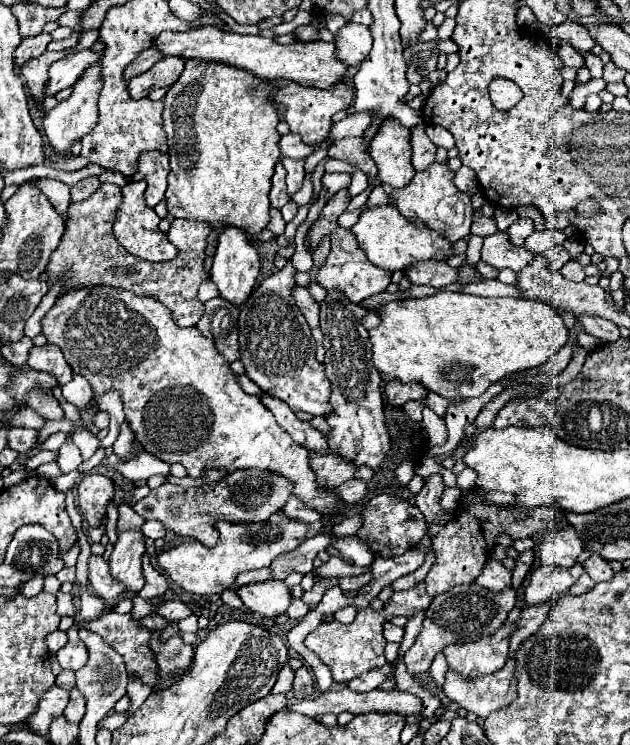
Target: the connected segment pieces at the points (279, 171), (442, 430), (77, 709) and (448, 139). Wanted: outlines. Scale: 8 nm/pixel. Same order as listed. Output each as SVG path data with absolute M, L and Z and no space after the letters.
M277 162L275 166L275 174L271 178L273 186L271 186L271 192L269 192L269 200L271 200L271 206L273 208L283 208L283 204L289 200L287 196L287 188L285 188L285 168L281 162Z
M429 406L423 408L423 420L421 420L421 428L429 434L429 442L431 444L445 444L447 442L447 428L443 418L439 418Z
M77 688L71 690L69 696L71 696L71 700L69 700L69 704L67 704L63 716L67 718L67 722L71 722L71 724L79 724L79 720L81 720L83 714L85 714L85 700L83 700L81 692L77 692Z
M427 126L427 134L435 146L453 146L453 136L443 126Z

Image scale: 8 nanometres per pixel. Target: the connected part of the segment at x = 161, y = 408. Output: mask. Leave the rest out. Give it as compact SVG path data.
M107 286L79 288L61 296L55 306L43 316L41 324L47 342L57 344L63 350L65 360L71 362L73 372L81 372L89 380L93 388L93 398L87 408L79 408L79 424L75 424L73 420L47 422L39 430L39 442L43 442L53 432L69 434L89 430L93 426L93 416L99 412L95 404L99 396L109 390L117 390L123 400L127 422L137 442L143 444L143 450L169 464L183 464L191 478L203 478L209 468L225 470L227 474L249 468L265 468L287 478L293 484L291 494L297 496L307 508L313 508L323 514L323 518L347 514L347 504L337 496L337 492L333 488L319 486L315 472L309 464L309 450L295 444L291 436L287 436L287 432L279 428L279 424L271 416L271 410L267 410L267 406L263 406L257 396L243 392L229 364L215 350L213 340L207 340L197 328L179 328L171 320L171 312L155 298L137 296Z

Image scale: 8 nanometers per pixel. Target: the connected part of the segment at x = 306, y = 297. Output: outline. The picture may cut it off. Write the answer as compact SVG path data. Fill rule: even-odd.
M297 286L295 288L295 302L297 302L299 310L303 312L307 324L311 328L317 328L319 326L319 304L313 300L313 296L309 294L309 290L303 288L303 286Z

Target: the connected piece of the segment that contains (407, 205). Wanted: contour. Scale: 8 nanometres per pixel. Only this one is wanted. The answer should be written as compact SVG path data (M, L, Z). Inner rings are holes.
M433 162L427 172L417 172L409 182L409 186L393 192L393 198L397 202L397 210L403 216L407 214L407 218L421 220L427 228L441 232L449 242L455 242L465 234L469 234L469 228L473 222L471 198L469 194L463 194L457 190L457 186L453 184L453 172L447 168L447 164ZM451 214L457 214L457 216L451 216Z

